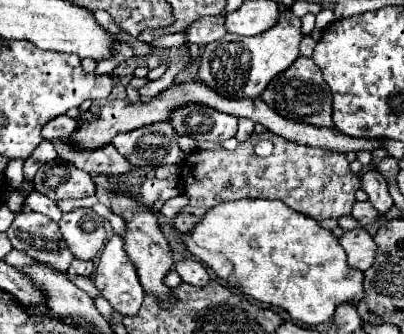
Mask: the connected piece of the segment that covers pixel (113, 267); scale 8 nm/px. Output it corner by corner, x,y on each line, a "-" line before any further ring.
114,234
100,252
94,284
116,312
124,316
138,314
144,300
144,290
138,282
136,268
124,250
122,236

